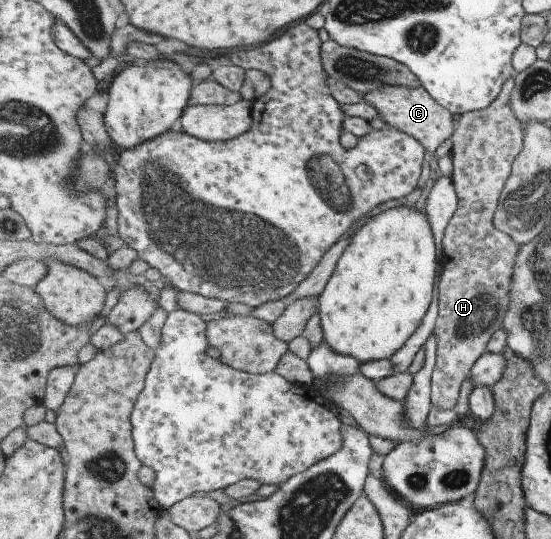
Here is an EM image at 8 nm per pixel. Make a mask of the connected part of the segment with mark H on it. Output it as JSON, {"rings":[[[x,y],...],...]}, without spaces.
{"rings":[[[510,78],[501,94],[485,110],[470,112],[457,117],[457,129],[453,135],[453,171],[451,177],[459,195],[458,209],[450,220],[443,239],[444,271],[439,287],[439,316],[433,335],[437,339],[437,362],[431,387],[433,405],[440,409],[454,409],[460,395],[462,383],[473,370],[474,364],[487,351],[493,335],[503,329],[503,321],[509,306],[510,284],[513,278],[515,259],[522,245],[517,244],[507,232],[500,231],[494,223],[500,206],[500,198],[509,177],[513,173],[517,156],[525,145],[525,125],[518,119],[513,106],[512,92],[515,78]]]}

